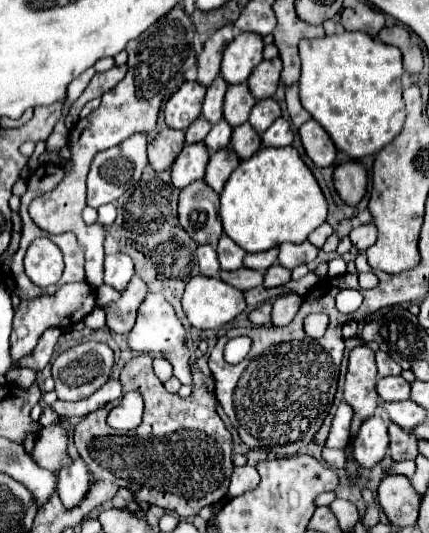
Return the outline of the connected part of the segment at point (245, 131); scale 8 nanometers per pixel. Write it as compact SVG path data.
M243 123L233 129L231 147L233 147L233 151L237 151L239 159L245 161L261 147L261 137L255 133L255 129L249 123Z

